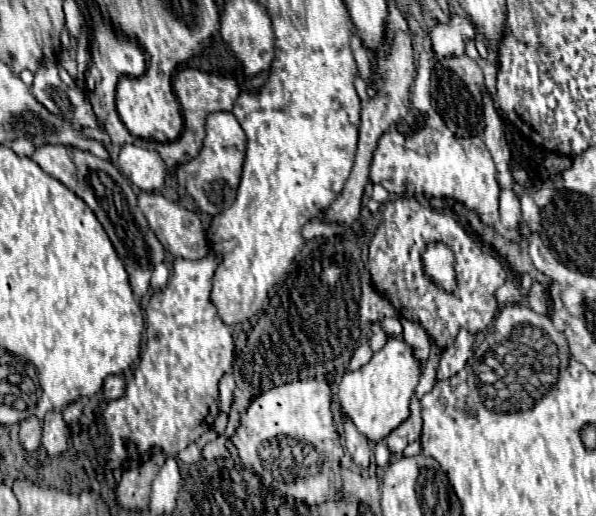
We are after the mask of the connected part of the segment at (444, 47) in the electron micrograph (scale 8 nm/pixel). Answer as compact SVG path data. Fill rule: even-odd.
M451 16L449 24L437 24L435 28L431 28L429 34L429 42L433 52L439 58L445 56L461 56L465 54L465 40L475 36L475 28L473 22L467 16Z

